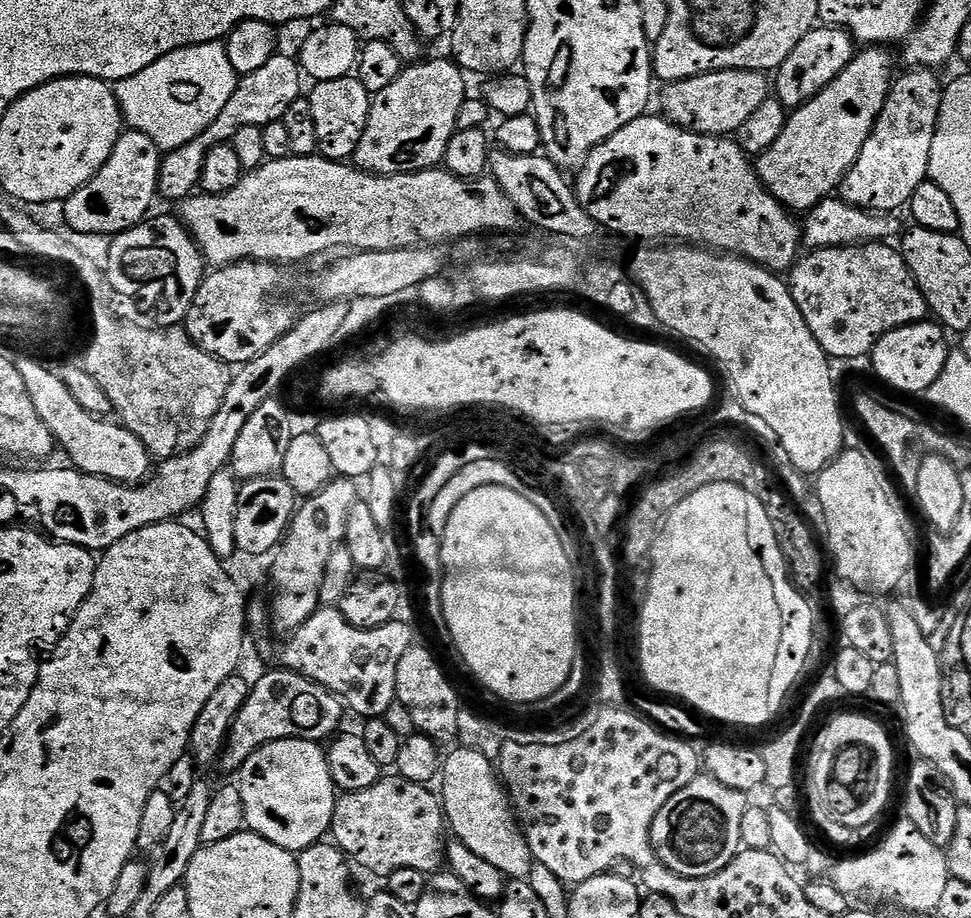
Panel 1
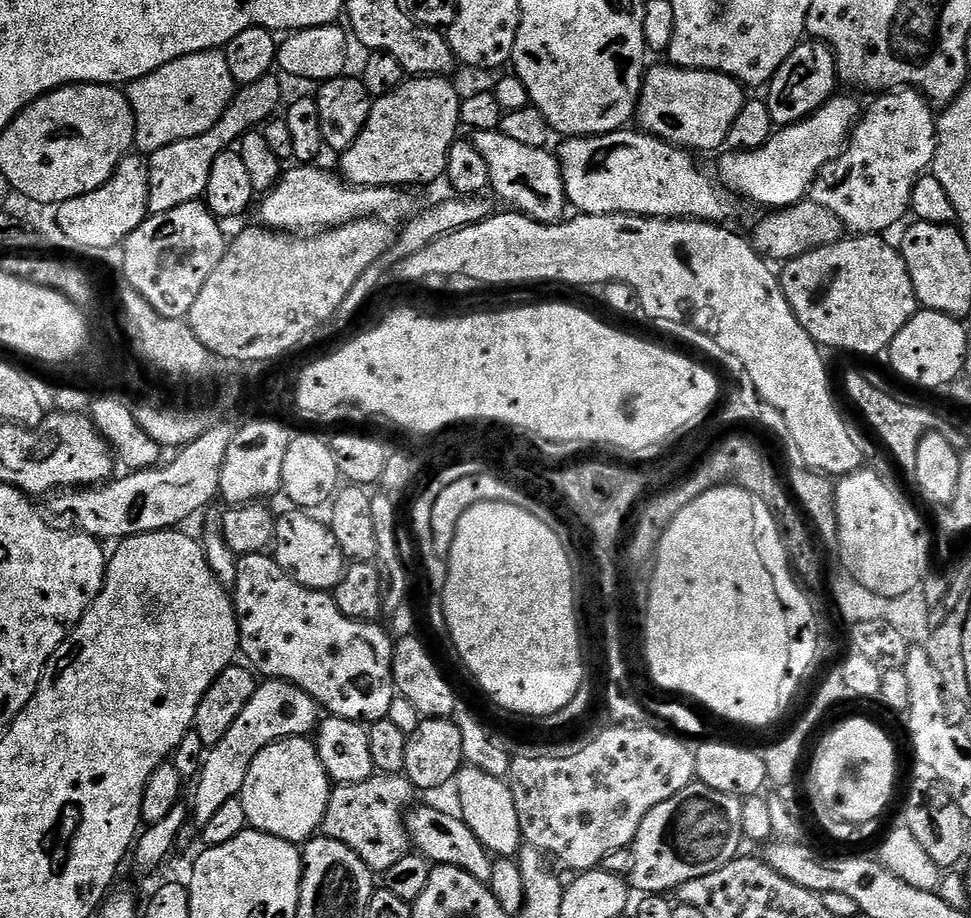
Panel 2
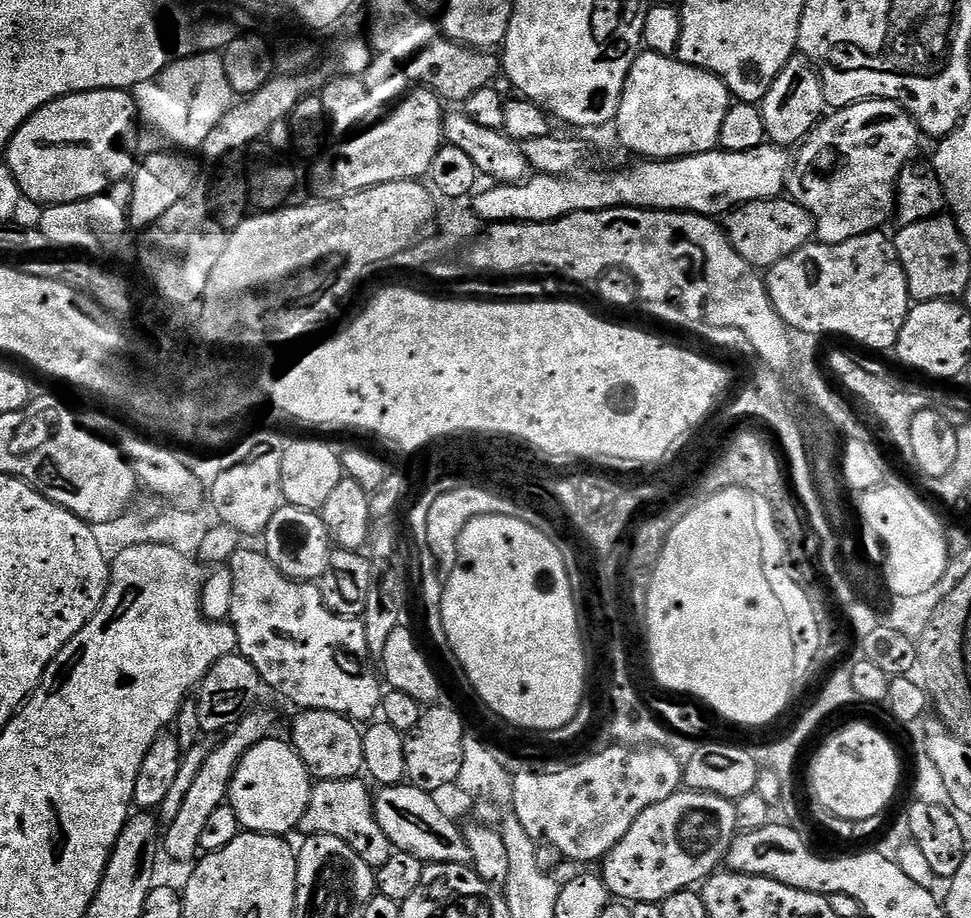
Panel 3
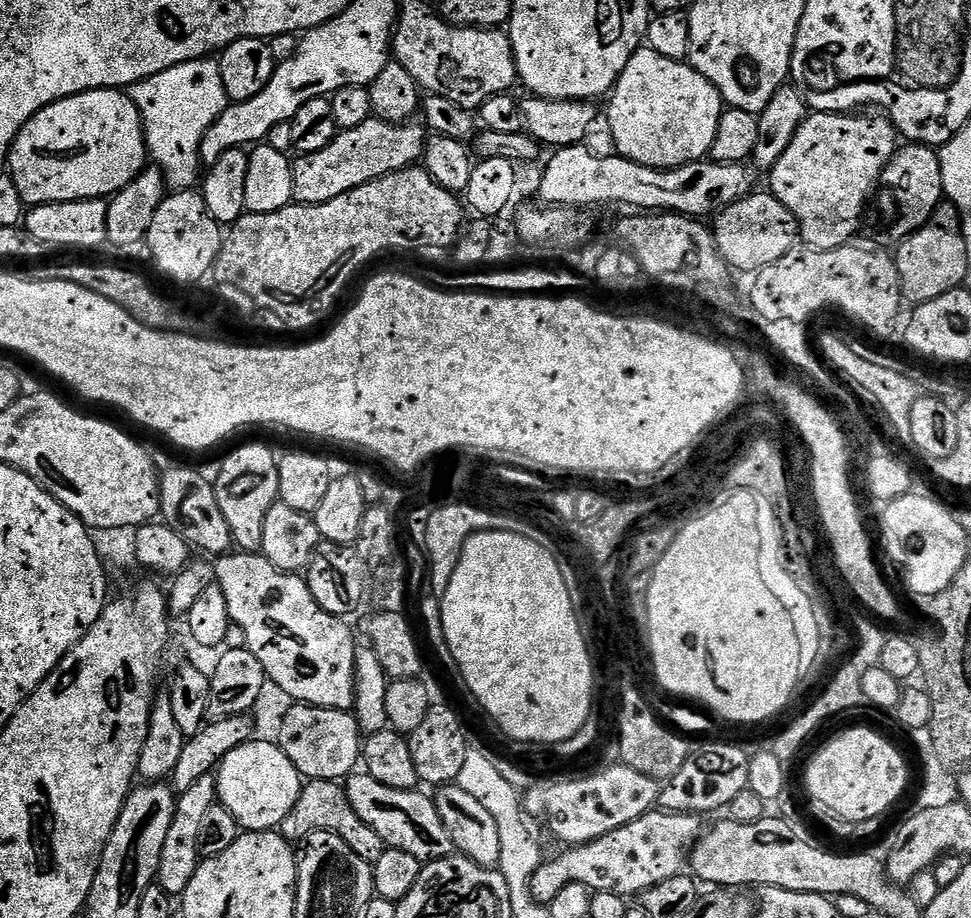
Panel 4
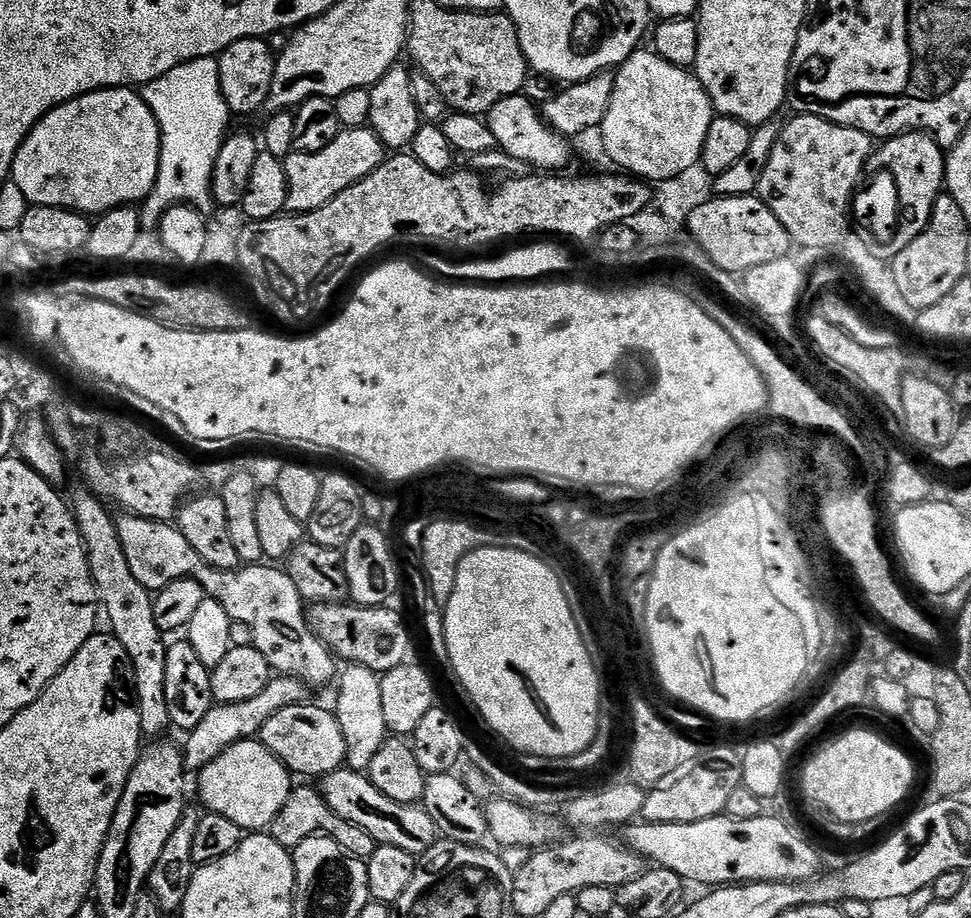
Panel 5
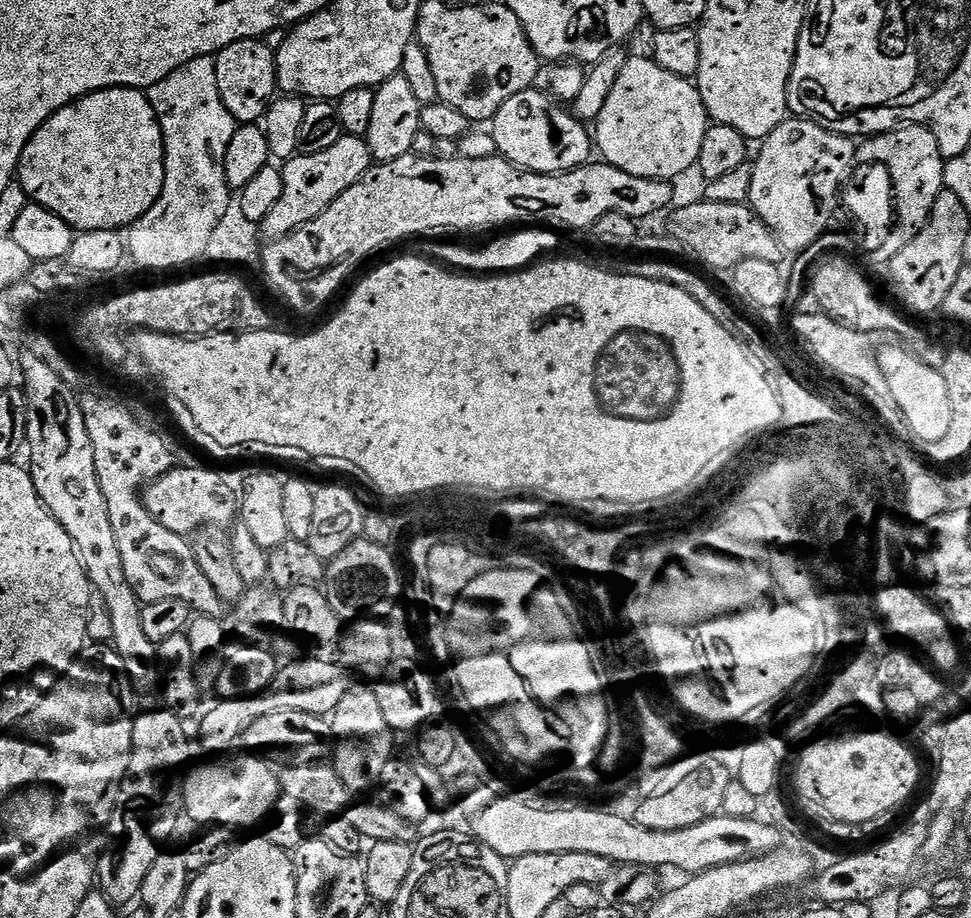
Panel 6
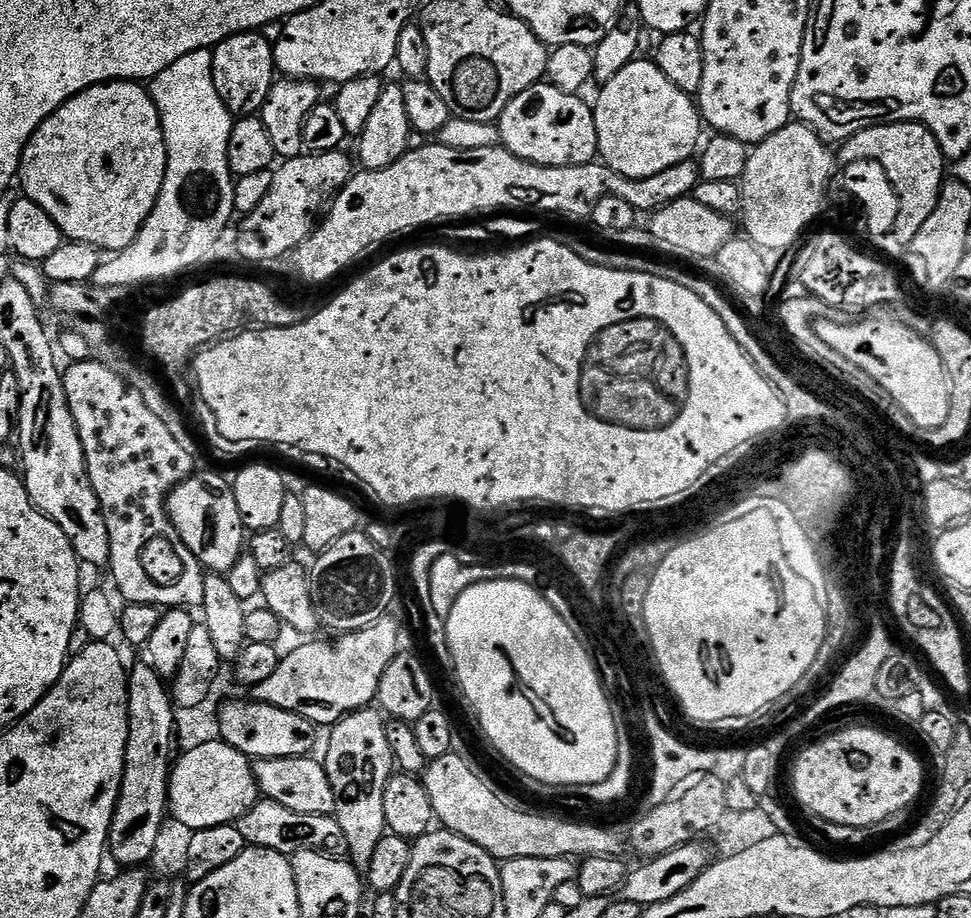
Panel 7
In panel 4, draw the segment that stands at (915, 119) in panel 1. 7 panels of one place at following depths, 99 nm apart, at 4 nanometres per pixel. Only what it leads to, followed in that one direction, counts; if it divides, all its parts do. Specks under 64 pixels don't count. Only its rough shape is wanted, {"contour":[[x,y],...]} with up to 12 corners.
{"contour":[[812,112],[770,169],[807,247],[845,247],[894,158],[883,114]]}

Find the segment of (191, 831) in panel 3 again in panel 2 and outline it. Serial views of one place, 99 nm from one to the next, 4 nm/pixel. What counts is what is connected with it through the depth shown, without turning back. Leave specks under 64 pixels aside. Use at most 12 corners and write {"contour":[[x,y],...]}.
{"contour":[[265,679],[207,749],[190,816],[237,799],[266,746],[311,737],[322,709],[289,680]]}

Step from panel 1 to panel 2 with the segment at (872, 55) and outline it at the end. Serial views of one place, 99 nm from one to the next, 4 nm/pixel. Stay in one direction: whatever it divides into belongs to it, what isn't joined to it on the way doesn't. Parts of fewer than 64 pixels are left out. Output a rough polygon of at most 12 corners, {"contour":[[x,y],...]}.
{"contour":[[833,95],[754,150],[725,151],[729,193],[793,208],[862,115]]}

